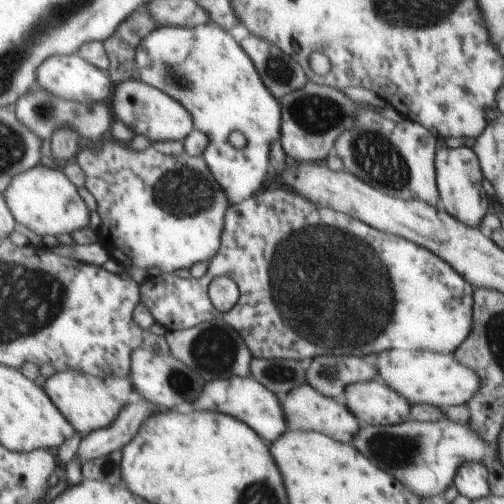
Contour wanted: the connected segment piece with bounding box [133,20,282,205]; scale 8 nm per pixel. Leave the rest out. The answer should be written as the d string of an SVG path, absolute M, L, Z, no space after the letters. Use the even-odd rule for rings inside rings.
M209 20L196 27L157 27L136 46L134 68L134 77L170 95L190 112L193 128L205 134L209 140L202 158L214 174L218 188L223 188L230 205L253 196L267 176L269 146L279 140L282 134L282 106L269 94L240 45L222 27ZM235 131L245 138L244 146L239 149L231 146L227 140L229 134Z

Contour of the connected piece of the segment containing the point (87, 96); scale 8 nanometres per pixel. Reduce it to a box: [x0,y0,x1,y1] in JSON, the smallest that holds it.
[35,53,111,106]

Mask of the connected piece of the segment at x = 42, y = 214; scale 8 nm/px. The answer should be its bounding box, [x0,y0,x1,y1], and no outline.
[2,161,89,241]

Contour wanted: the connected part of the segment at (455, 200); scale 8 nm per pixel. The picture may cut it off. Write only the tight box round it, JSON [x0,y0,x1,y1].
[434,146,489,228]

